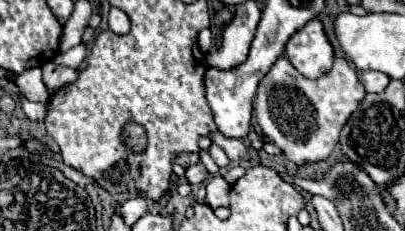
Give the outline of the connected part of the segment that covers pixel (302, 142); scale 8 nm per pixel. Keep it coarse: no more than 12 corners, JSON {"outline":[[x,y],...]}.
{"outline":[[281,56],[253,112],[295,166],[329,158],[365,94],[345,58],[309,80]]}

